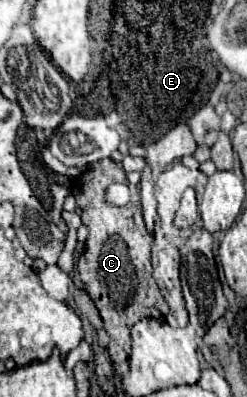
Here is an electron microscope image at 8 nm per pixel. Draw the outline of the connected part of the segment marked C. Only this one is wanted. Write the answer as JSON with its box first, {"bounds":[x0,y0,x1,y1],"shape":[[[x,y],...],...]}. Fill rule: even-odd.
{"bounds":[72,159,168,363],"shape":[[[104,159],[94,163],[82,177],[86,181],[78,181],[72,187],[72,195],[76,197],[78,207],[82,209],[82,223],[88,227],[86,251],[78,259],[80,281],[86,291],[94,299],[104,327],[110,335],[108,353],[114,363],[124,363],[130,357],[130,329],[134,323],[142,319],[164,319],[168,315],[168,305],[152,277],[150,267],[150,247],[152,237],[146,231],[142,219],[142,207],[138,201],[132,201],[128,207],[110,207],[104,203],[104,189],[112,181],[126,181],[124,169],[114,161]]]}

